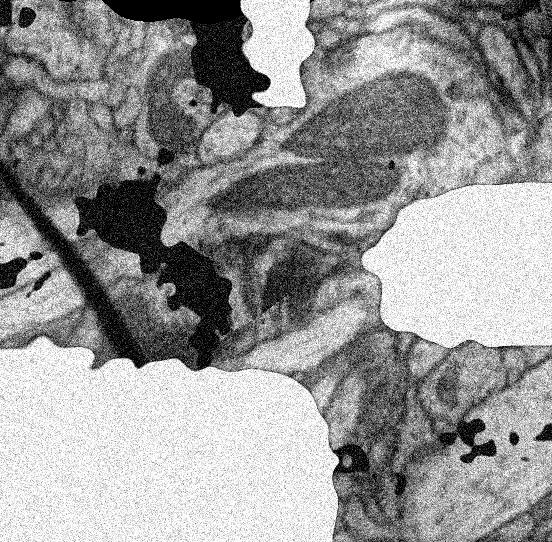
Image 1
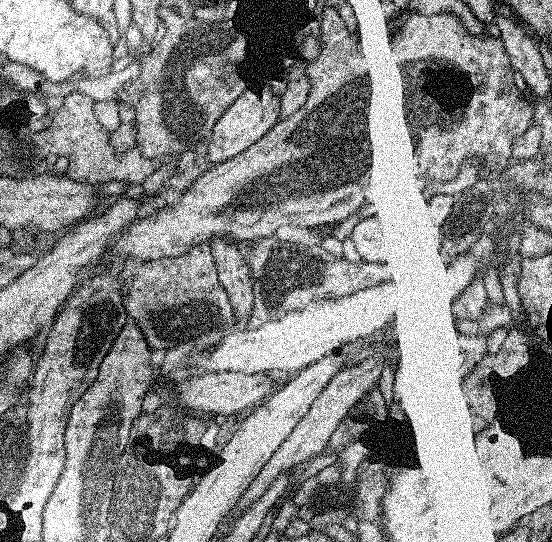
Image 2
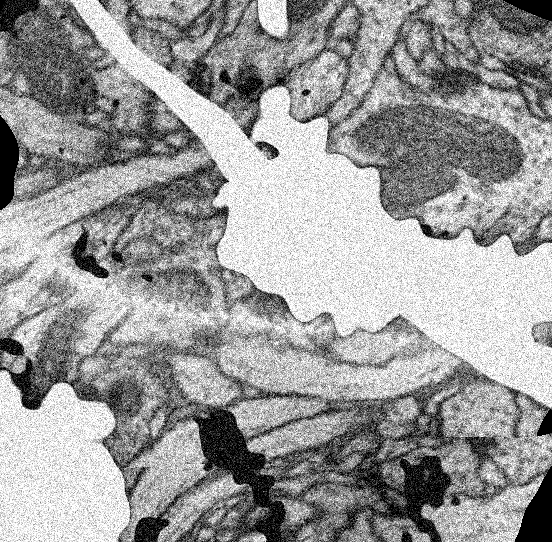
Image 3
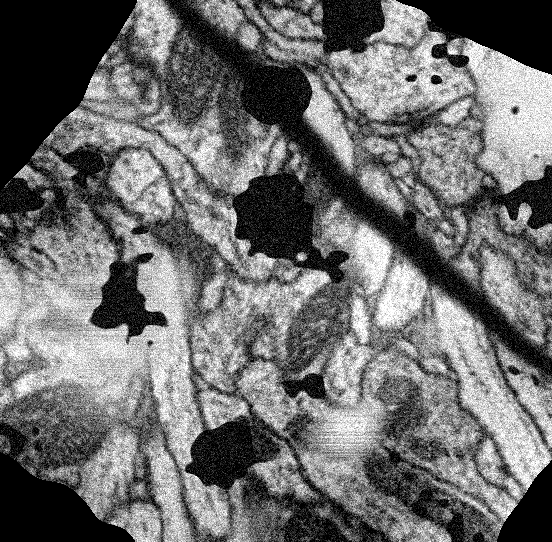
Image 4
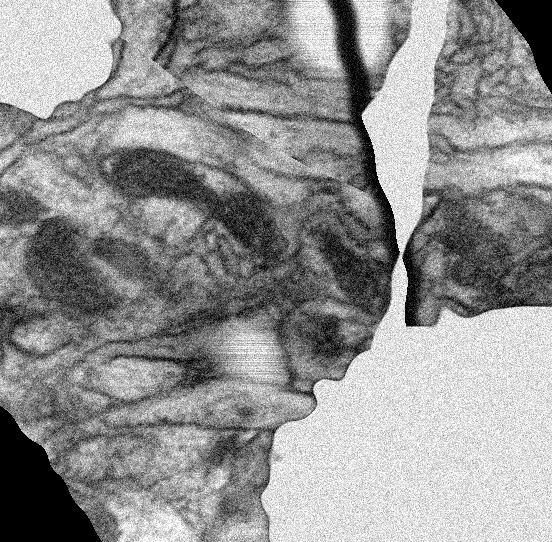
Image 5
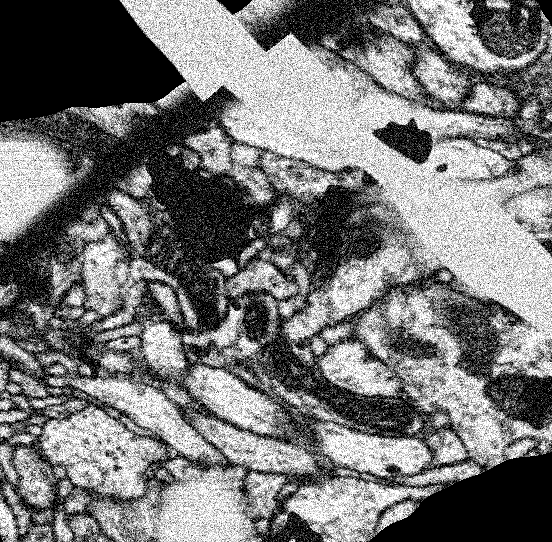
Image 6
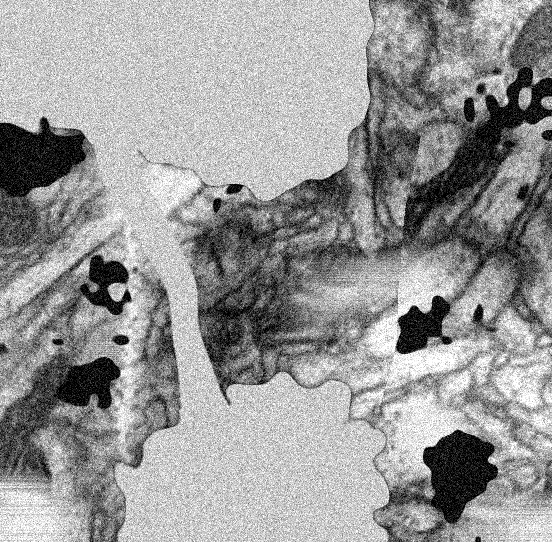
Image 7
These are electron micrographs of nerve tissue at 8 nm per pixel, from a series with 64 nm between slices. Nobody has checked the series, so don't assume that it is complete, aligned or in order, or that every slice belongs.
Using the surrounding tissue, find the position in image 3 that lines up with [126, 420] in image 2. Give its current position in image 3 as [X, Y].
[75, 358]

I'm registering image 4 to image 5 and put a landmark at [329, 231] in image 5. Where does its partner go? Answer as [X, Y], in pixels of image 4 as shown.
[360, 261]

